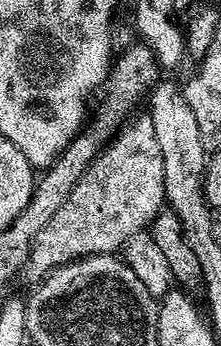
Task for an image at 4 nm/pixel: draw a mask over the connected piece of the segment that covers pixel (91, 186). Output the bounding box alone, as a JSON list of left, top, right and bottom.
[20,112,165,284]

